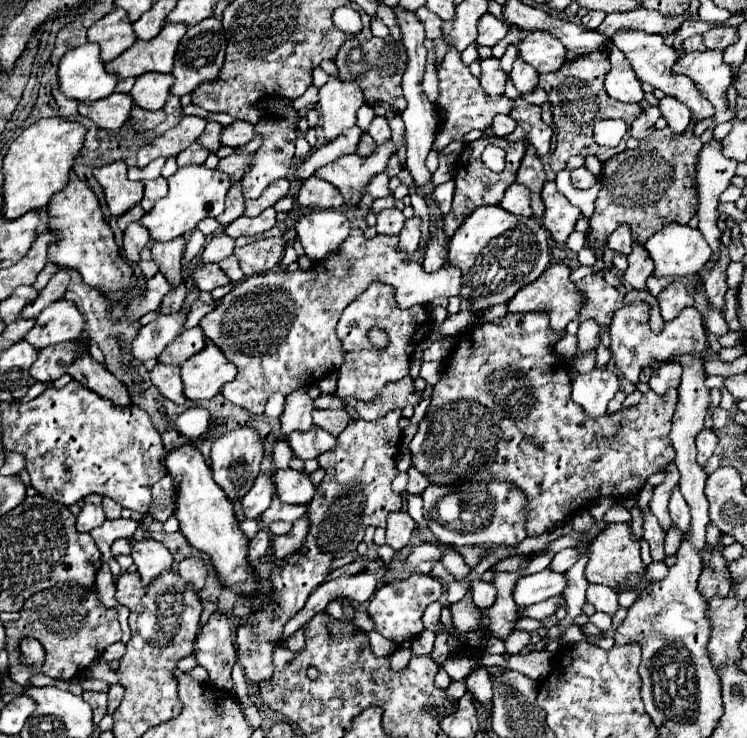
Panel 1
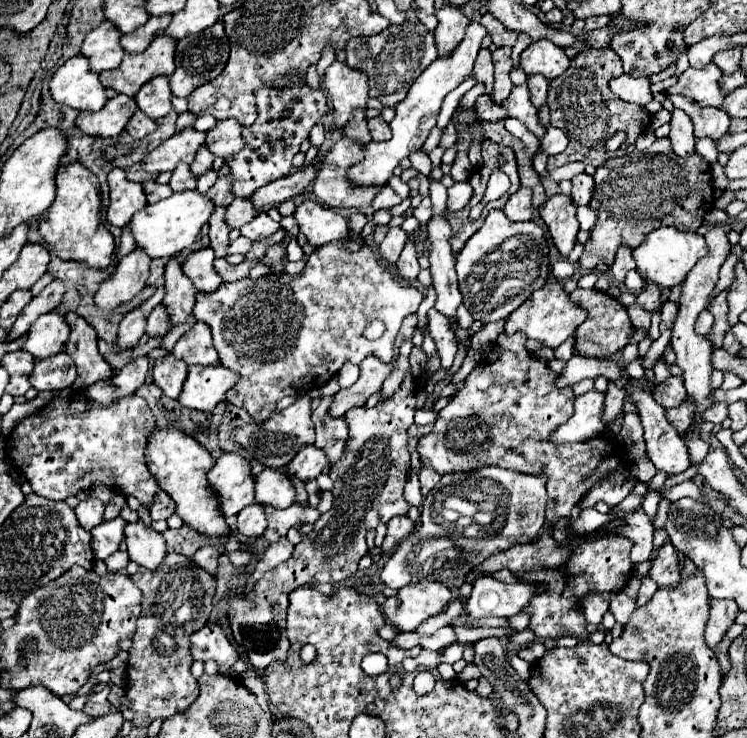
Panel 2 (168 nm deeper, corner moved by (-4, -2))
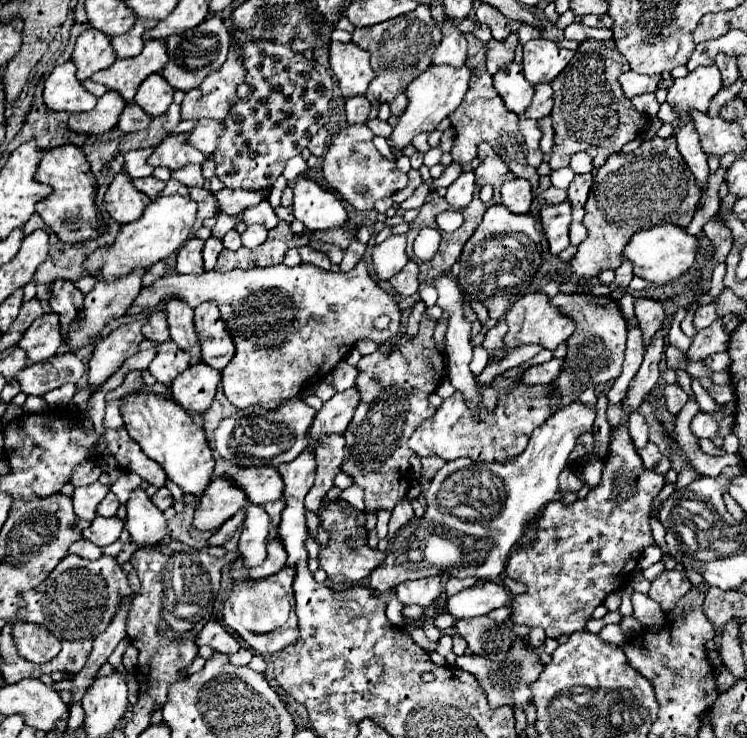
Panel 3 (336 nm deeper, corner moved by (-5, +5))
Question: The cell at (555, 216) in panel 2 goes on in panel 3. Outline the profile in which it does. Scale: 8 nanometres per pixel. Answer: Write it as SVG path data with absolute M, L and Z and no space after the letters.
M568 202L546 204L540 210L540 222L550 244L550 254L558 254L568 248L568 226L572 222L572 208Z

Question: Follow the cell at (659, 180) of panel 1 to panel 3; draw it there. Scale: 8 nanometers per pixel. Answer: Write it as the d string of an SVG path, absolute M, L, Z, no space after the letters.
M654 138L630 154L612 154L608 164L598 170L588 202L584 204L586 216L582 224L588 236L568 262L570 270L580 278L594 278L602 270L616 270L622 264L624 246L638 230L660 224L686 228L696 214L698 202L700 188L696 188L696 180L678 152L674 138Z

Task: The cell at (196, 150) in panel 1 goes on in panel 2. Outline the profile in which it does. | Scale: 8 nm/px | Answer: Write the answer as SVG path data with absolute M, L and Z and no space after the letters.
M179 163L173 171L173 177L169 181L169 187L173 191L183 191L183 189L195 189L197 187L197 177L191 173L187 163Z

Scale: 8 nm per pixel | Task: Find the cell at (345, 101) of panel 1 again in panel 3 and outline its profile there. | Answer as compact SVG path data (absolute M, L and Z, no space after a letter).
M354 42L330 44L330 66L338 78L338 86L344 98L366 94L370 80L376 76L370 66L370 54L358 48Z

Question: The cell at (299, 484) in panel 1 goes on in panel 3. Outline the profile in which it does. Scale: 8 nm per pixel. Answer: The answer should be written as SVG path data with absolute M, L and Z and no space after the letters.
M270 466L238 468L234 474L230 474L230 482L246 494L250 504L266 504L270 500L280 500L284 490L278 470Z

